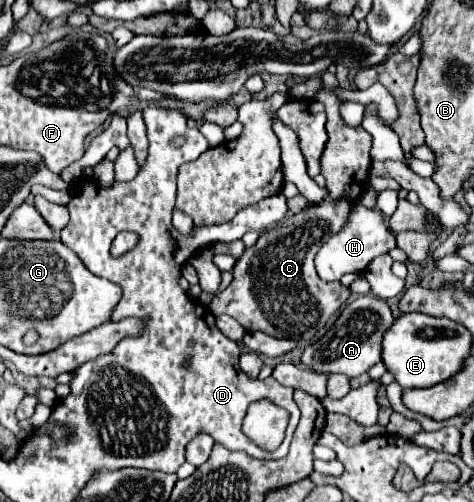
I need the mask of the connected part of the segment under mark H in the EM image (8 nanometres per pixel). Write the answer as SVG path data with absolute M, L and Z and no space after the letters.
M363 205L351 207L351 213L341 227L317 253L315 267L323 281L339 281L345 273L363 273L367 265L377 257L389 253L397 245L395 233L385 225L383 215L377 209L367 209Z

